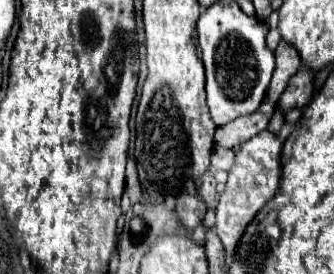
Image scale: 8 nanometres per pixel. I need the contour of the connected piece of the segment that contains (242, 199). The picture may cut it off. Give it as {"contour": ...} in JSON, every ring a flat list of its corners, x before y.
{"contour":[[264,130,256,136,252,136,236,152,234,166,228,170,226,190,222,192,220,202,216,206,216,234,220,236,224,248,230,256,234,256,234,250,236,250,246,226,254,220,256,212,270,198,274,198,274,192,278,192,280,178,282,178,280,154,282,154,282,142,270,130]]}

